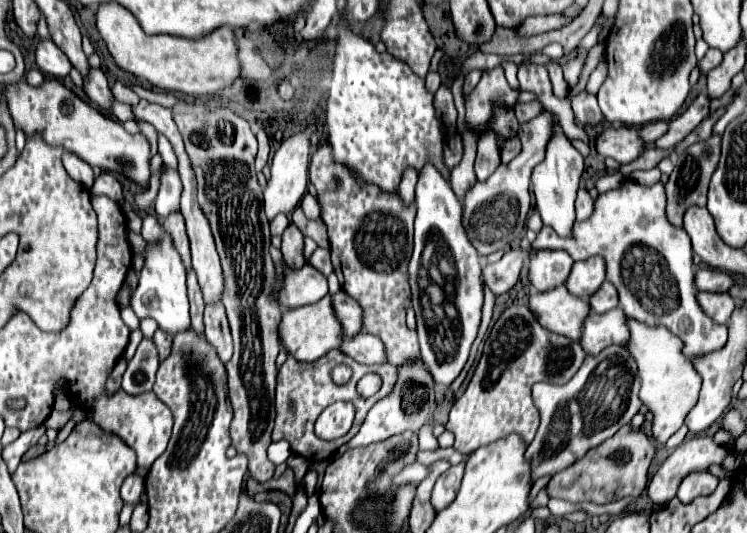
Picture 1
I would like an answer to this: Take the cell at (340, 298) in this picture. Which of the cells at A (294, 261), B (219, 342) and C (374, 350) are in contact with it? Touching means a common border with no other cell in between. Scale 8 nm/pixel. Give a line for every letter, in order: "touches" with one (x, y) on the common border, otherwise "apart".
A: apart
B: apart
C: touches (352, 335)

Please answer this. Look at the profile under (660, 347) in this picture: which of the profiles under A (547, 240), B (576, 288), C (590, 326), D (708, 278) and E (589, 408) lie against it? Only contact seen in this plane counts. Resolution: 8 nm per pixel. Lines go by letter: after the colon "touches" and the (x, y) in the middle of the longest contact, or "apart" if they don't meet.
A: touches (663, 326)
B: apart
C: touches (627, 330)
D: apart
E: touches (637, 372)

